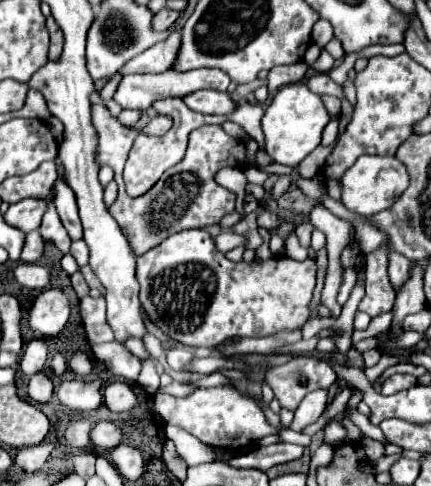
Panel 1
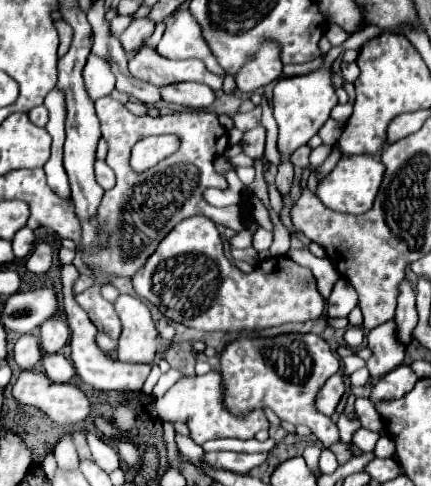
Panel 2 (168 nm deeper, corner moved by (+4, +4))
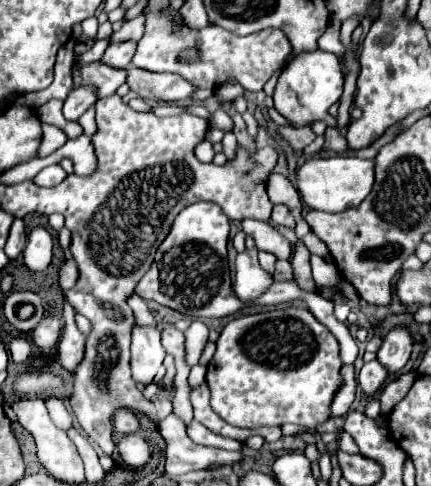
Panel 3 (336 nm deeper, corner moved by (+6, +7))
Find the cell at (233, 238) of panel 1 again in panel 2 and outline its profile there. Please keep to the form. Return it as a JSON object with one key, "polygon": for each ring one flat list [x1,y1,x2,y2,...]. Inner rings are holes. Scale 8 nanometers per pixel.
{"polygon":[[247,229,239,231,239,233,235,233,235,237,229,239,229,245,235,247,235,249,245,249,245,247,251,245,251,237,253,237,251,231,247,231]]}

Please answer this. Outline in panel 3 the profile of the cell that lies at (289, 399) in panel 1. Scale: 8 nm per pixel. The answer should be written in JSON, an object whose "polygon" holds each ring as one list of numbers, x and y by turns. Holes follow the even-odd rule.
{"polygon":[[275,308,239,316,223,326,217,338,217,350,207,366,211,408,227,424,239,428,283,426,287,422,317,428,331,416,331,402,343,386,339,372,341,366,343,362,339,358,337,338,323,324,319,324,307,308]]}

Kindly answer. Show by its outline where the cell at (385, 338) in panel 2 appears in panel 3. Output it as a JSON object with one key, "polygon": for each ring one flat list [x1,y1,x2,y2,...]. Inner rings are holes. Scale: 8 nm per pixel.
{"polygon":[[377,360,365,362,357,380,359,380,359,386,361,386,363,394,373,398,383,388,383,384,387,380,387,372,385,372,385,368,381,368,381,364]]}

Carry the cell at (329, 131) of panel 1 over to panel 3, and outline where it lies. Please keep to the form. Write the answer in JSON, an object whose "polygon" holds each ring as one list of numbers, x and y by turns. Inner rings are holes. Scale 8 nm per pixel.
{"polygon":[[327,128,324,136,325,143,322,147,323,150,330,150,337,152,337,154,345,152,345,148,347,148,346,138,337,128]]}

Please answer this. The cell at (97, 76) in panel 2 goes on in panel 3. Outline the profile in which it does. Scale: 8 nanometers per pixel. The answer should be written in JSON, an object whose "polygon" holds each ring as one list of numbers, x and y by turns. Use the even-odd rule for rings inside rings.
{"polygon":[[75,88,69,98,63,104,63,116,65,120,79,120,79,116,91,106,95,104,95,90,93,88]]}

